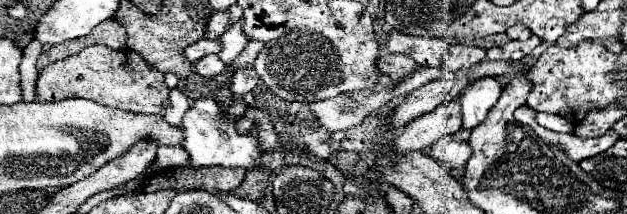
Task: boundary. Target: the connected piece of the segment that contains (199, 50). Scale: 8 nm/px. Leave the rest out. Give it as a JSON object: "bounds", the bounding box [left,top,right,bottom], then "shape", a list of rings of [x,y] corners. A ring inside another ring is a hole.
{"bounds":[185,38,221,62],"shape":[[[203,38],[203,40],[187,46],[187,48],[185,48],[185,56],[187,56],[191,62],[195,62],[195,60],[207,56],[207,54],[217,54],[219,50],[221,50],[221,42],[219,42],[219,40],[207,40],[207,38]]]}

